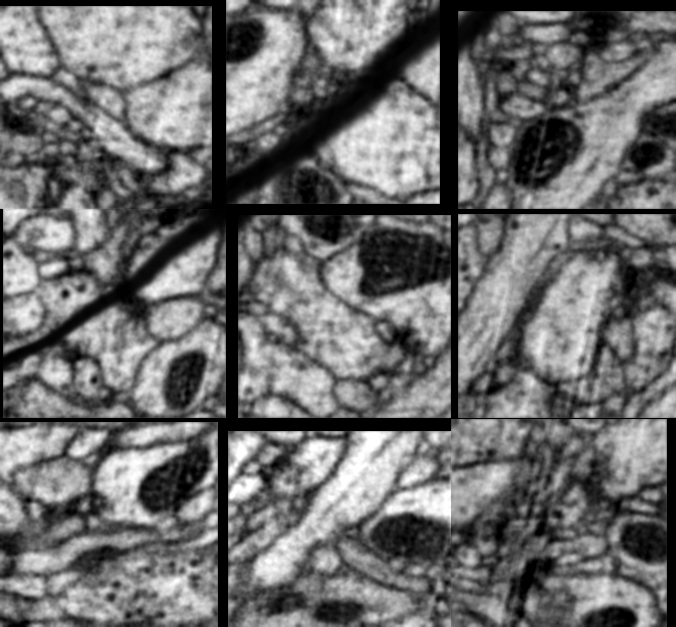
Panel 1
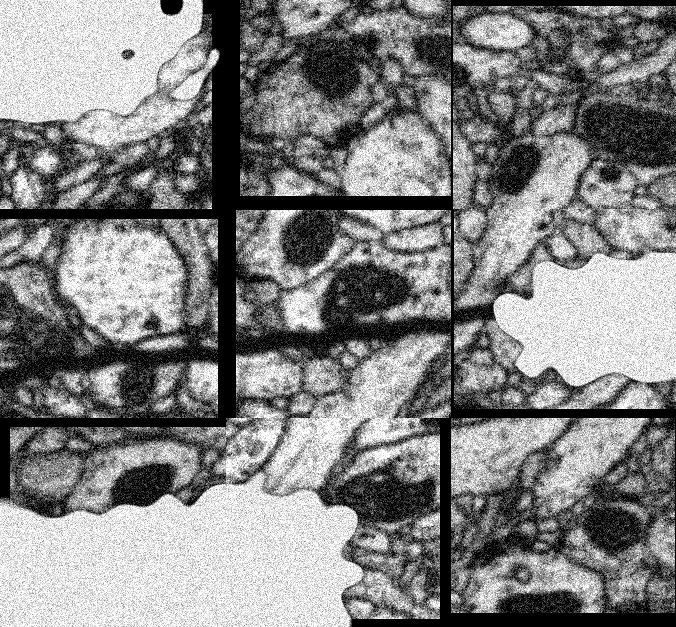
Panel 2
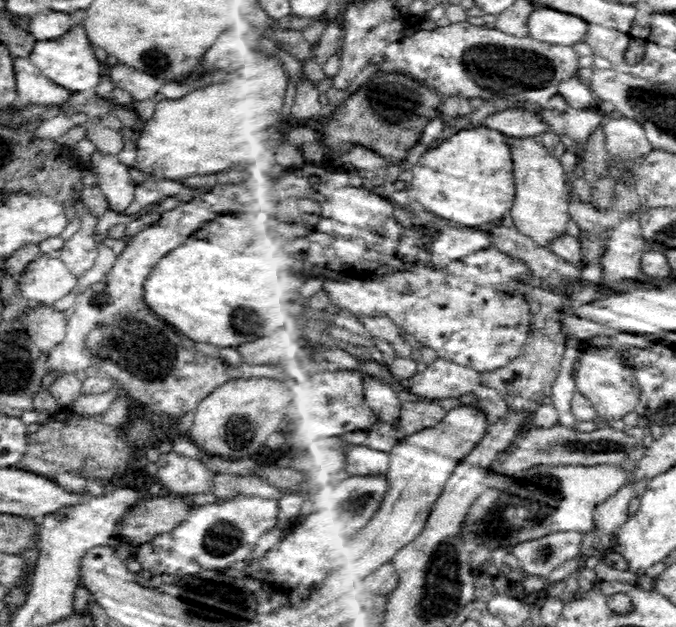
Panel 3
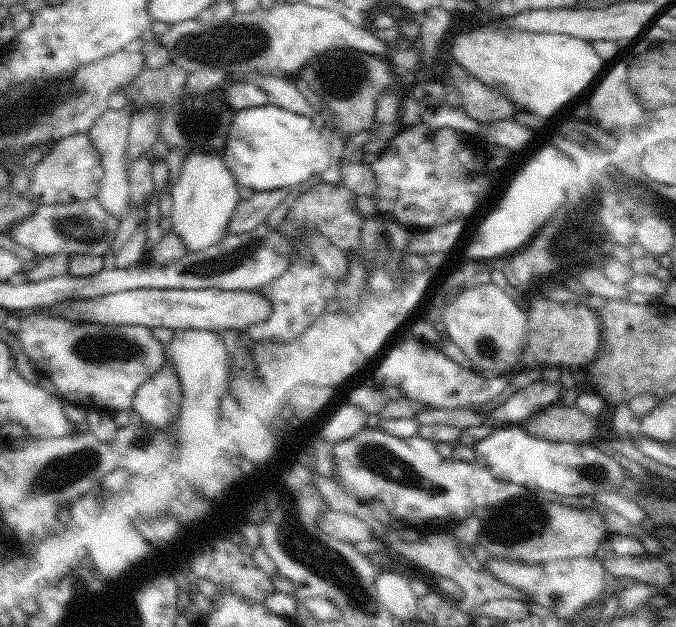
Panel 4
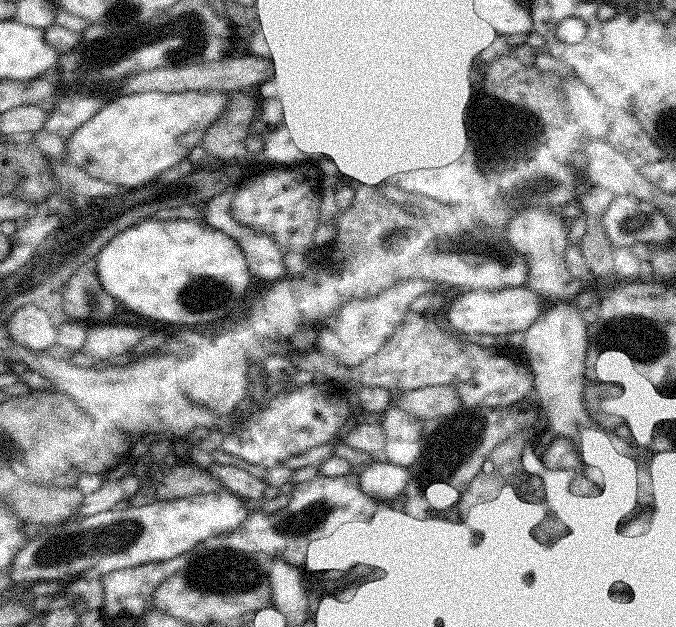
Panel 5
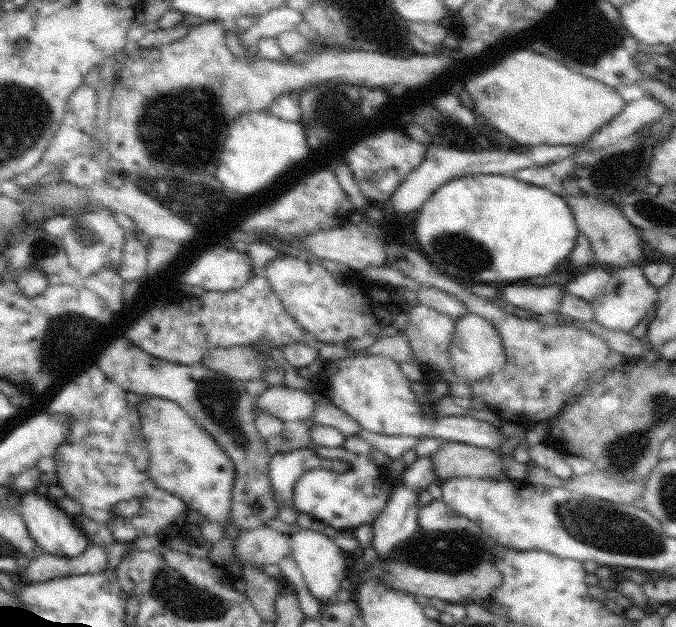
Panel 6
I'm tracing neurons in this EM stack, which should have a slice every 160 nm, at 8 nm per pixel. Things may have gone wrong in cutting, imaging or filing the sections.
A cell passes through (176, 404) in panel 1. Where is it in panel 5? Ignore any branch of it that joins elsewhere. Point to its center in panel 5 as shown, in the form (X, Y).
(215, 374)

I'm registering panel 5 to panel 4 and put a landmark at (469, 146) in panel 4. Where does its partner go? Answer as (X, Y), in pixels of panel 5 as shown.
(249, 184)

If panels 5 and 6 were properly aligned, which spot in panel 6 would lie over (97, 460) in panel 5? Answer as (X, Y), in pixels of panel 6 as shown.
(585, 441)

